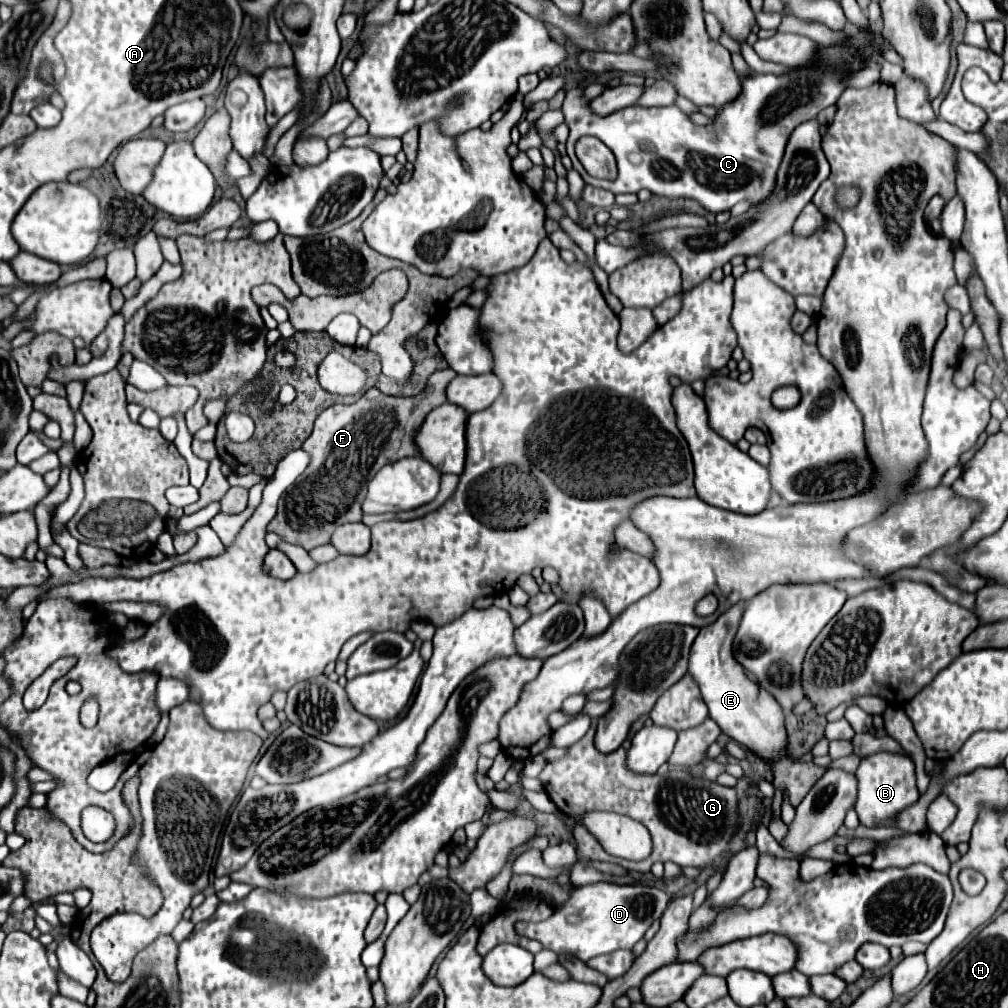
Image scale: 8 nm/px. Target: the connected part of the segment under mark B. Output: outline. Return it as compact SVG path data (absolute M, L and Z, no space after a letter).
M878 752L872 756L862 758L858 770L858 798L854 804L854 810L860 818L860 824L868 828L882 828L884 822L894 820L902 810L910 808L918 802L918 790L916 790L916 776L914 776L914 762L908 756L890 754L890 752Z

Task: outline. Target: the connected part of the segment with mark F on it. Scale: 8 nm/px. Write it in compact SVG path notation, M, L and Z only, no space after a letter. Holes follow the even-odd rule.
M446 368L434 372L426 390L414 398L382 398L378 388L370 388L354 404L334 404L326 408L316 418L314 430L304 442L304 450L310 452L312 462L300 480L282 494L278 512L268 524L268 532L276 532L286 542L312 550L328 544L338 526L360 522L368 482L382 466L406 456L418 456L418 446L414 442L416 432L424 418L446 402L446 386L454 378L456 372ZM390 402L396 406L390 406Z

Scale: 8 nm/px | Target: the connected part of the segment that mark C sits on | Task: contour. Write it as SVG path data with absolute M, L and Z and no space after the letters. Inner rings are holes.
M864 28L856 32L854 36L848 36L844 44L838 46L818 46L816 56L810 64L800 66L800 68L790 68L786 74L776 76L776 74L760 74L752 72L748 76L742 76L742 90L738 98L732 102L724 104L714 122L708 126L696 126L690 122L690 118L678 108L678 106L668 106L668 108L634 108L628 106L626 110L618 110L618 114L610 114L606 118L594 118L590 110L586 110L588 100L582 96L582 88L576 87L566 92L566 100L562 104L562 112L566 116L566 124L570 128L568 136L568 156L574 164L574 168L580 172L586 184L614 190L614 194L624 194L624 192L640 192L642 188L650 190L656 196L666 196L666 198L690 198L696 200L704 210L712 214L720 214L730 210L736 202L748 200L750 206L762 204L770 198L776 186L776 176L778 168L784 156L784 148L788 142L788 136L792 130L806 120L816 118L816 114L840 98L840 94L846 88L846 78L852 72L858 72L866 66L876 66L882 60L884 50L888 50L888 42L882 36L880 28ZM580 136L596 136L600 138L616 156L618 162L618 178L614 182L608 180L596 180L592 178L580 160L574 154L574 144Z

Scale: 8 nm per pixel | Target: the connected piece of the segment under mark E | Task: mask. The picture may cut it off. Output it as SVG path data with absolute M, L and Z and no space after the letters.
M740 602L738 606L732 606L726 614L718 618L718 622L714 622L714 626L706 626L700 630L690 650L688 674L700 686L702 698L710 710L710 718L720 726L720 730L726 736L748 746L758 756L772 762L774 786L778 790L786 788L790 794L792 806L796 806L796 802L802 800L806 792L812 788L812 784L824 774L824 768L818 768L812 762L808 764L794 762L792 758L784 754L786 730L784 730L782 708L778 706L778 702L774 702L774 698L770 698L770 694L766 694L766 690L760 690L760 686L746 674L746 670L742 670L742 666L738 666L738 662L734 662L732 640L738 630L742 608L744 608L744 602Z

